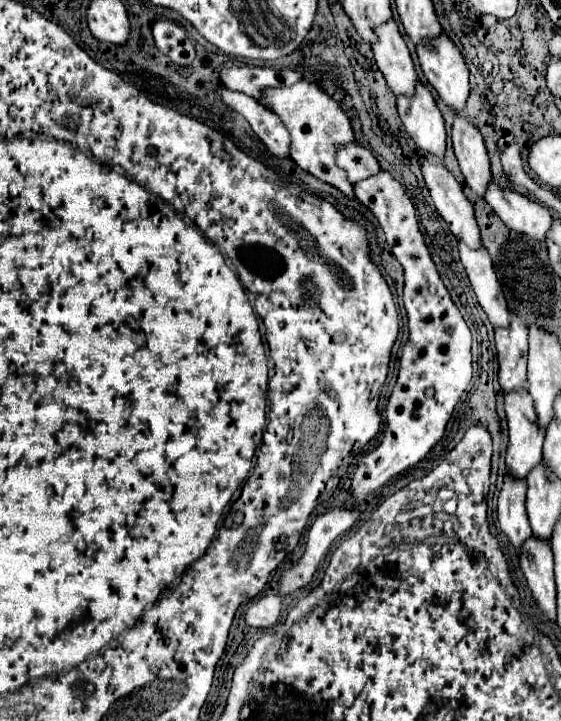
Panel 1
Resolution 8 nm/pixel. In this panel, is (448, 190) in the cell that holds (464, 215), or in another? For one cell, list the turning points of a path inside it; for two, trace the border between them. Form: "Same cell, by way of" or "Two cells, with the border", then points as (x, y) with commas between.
Same cell, by way of (456, 203)

